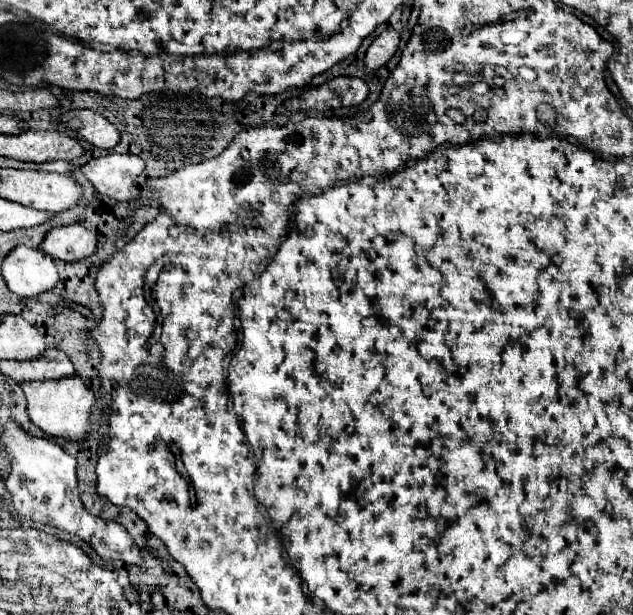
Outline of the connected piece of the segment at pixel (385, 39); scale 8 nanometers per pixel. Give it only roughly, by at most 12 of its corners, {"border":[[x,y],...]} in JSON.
{"border":[[383,30],[367,48],[367,68],[381,68],[397,52],[399,34]]}

